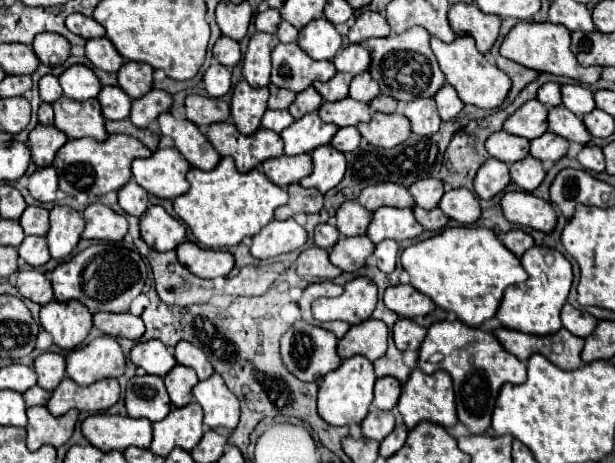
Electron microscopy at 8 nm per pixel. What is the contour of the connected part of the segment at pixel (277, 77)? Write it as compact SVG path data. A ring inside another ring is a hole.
M277 44L271 60L271 84L295 94L309 88L315 80L327 82L337 74L333 62L317 62L309 58L297 44Z

